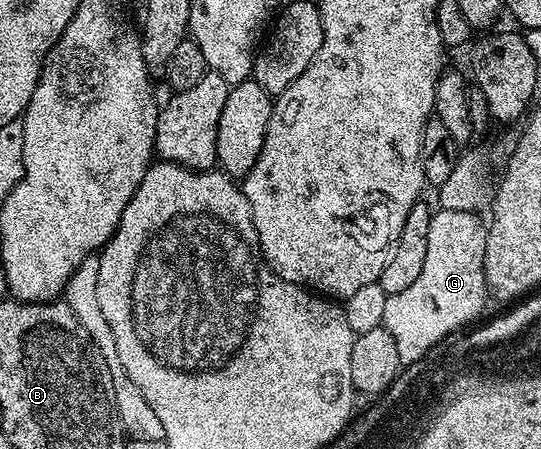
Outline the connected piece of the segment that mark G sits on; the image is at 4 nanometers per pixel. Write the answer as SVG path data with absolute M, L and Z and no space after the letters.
M439 208L433 212L427 237L425 264L421 274L405 290L398 294L388 295L382 325L394 337L401 364L408 365L420 360L432 347L439 346L446 338L465 328L466 323L476 318L482 311L486 297L485 281L487 222L477 212L446 210Z

